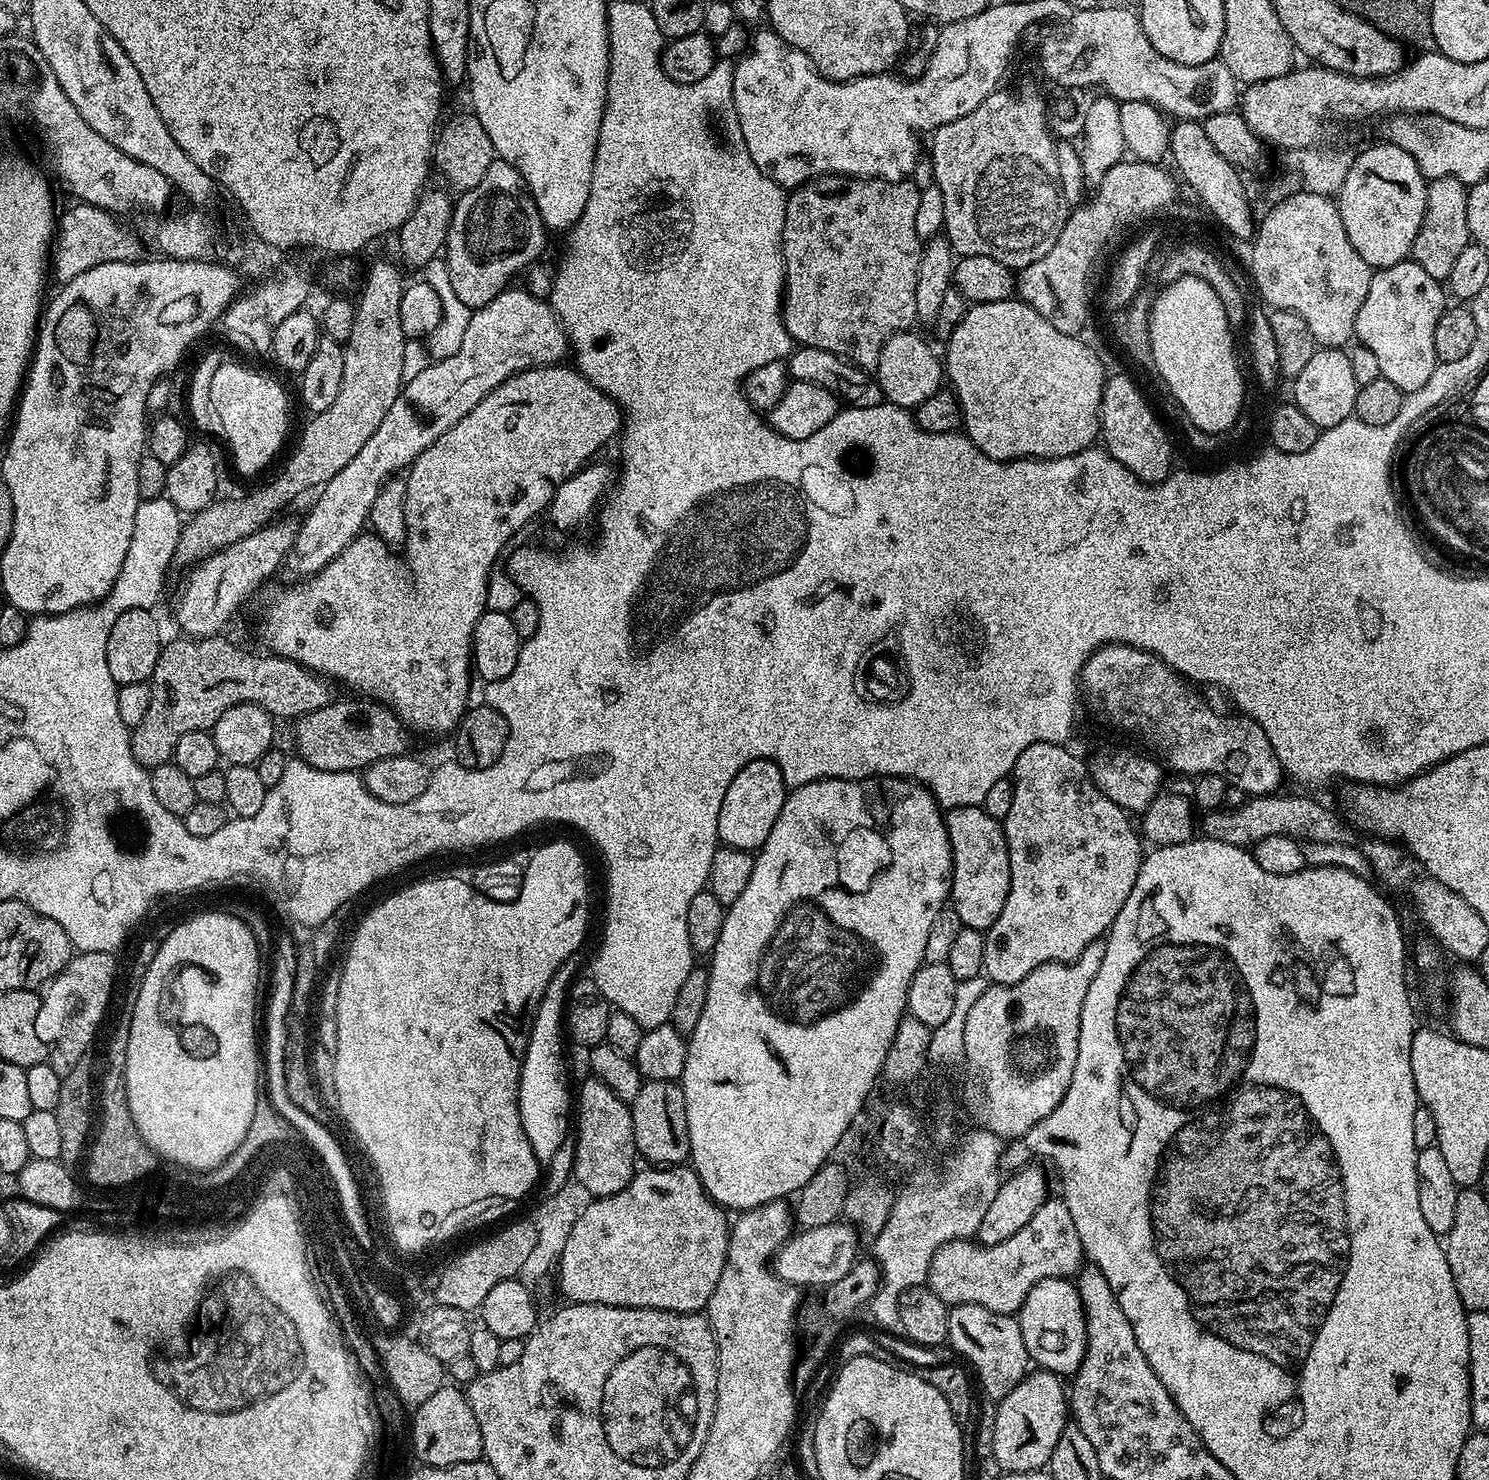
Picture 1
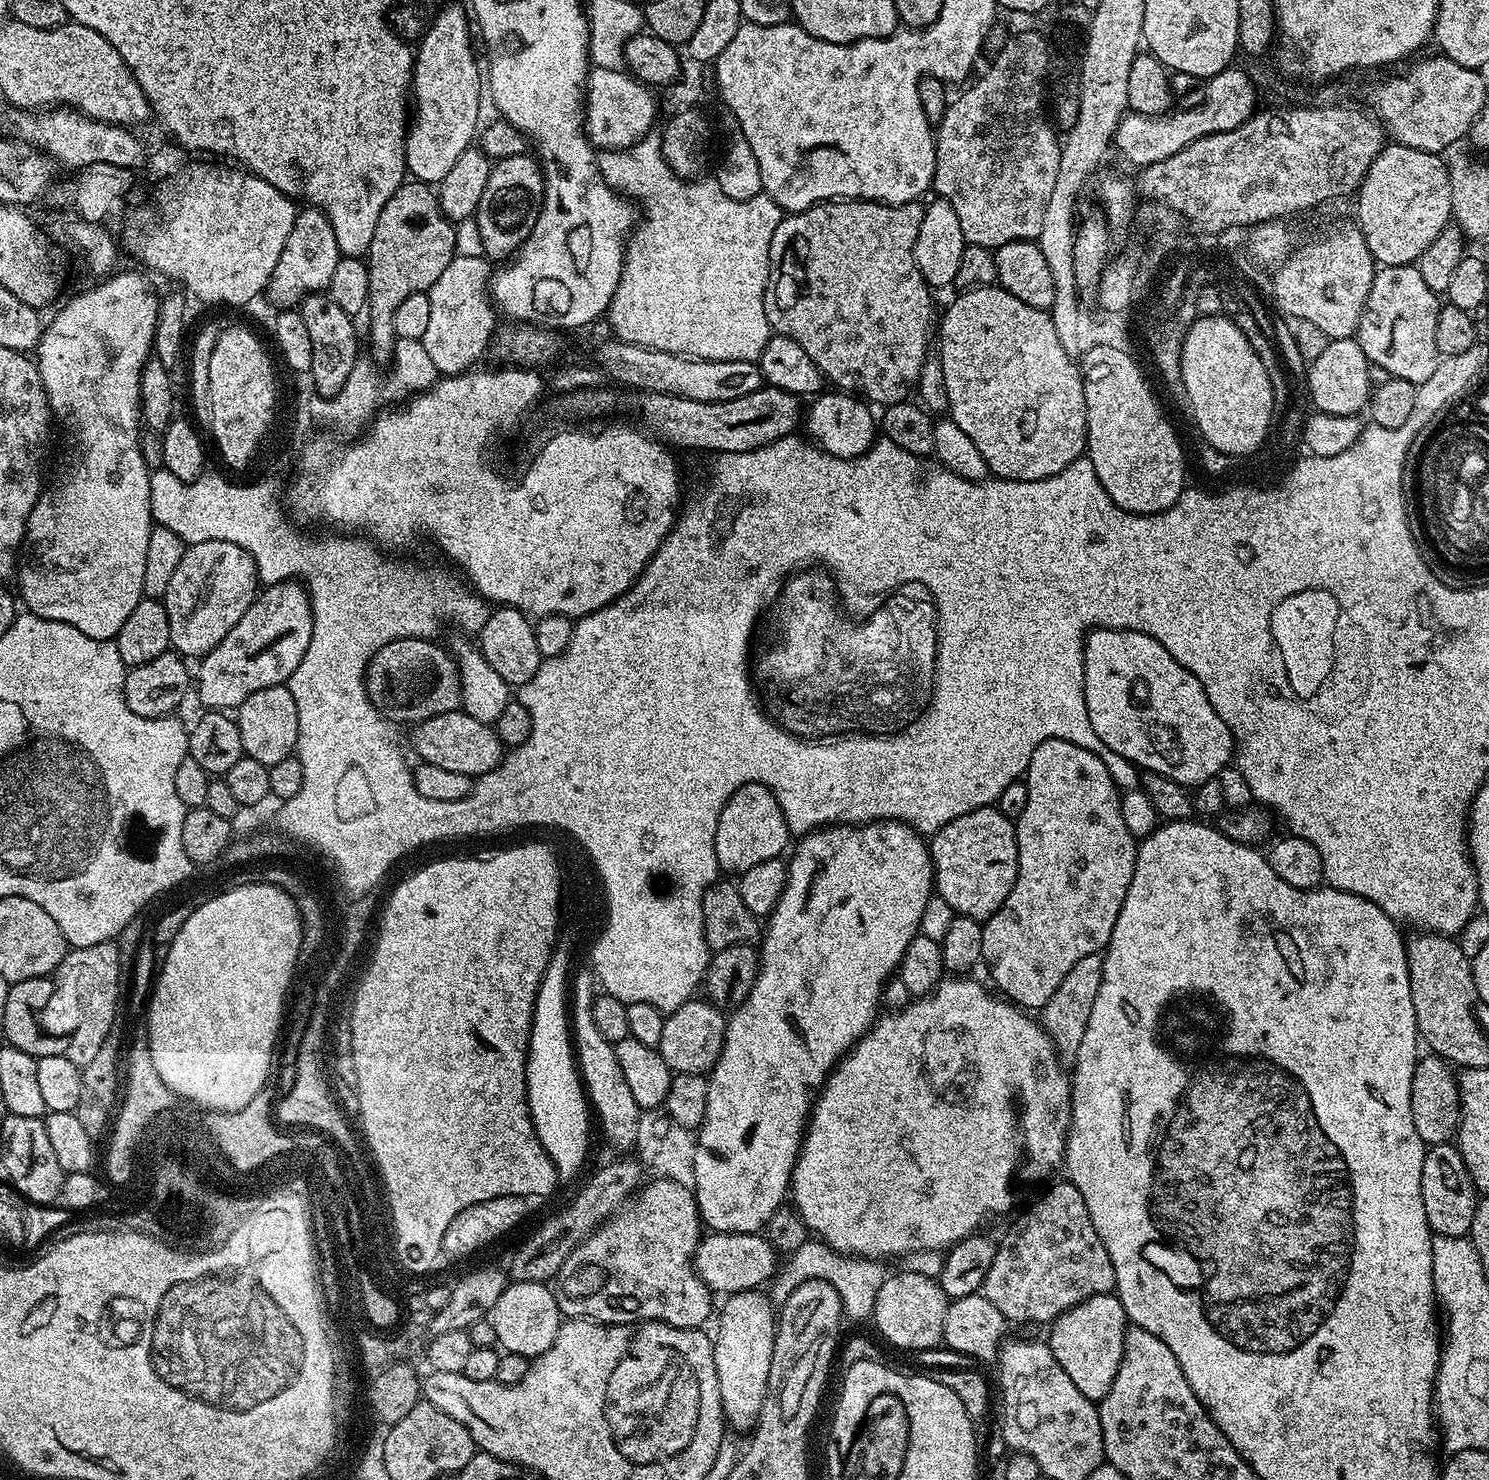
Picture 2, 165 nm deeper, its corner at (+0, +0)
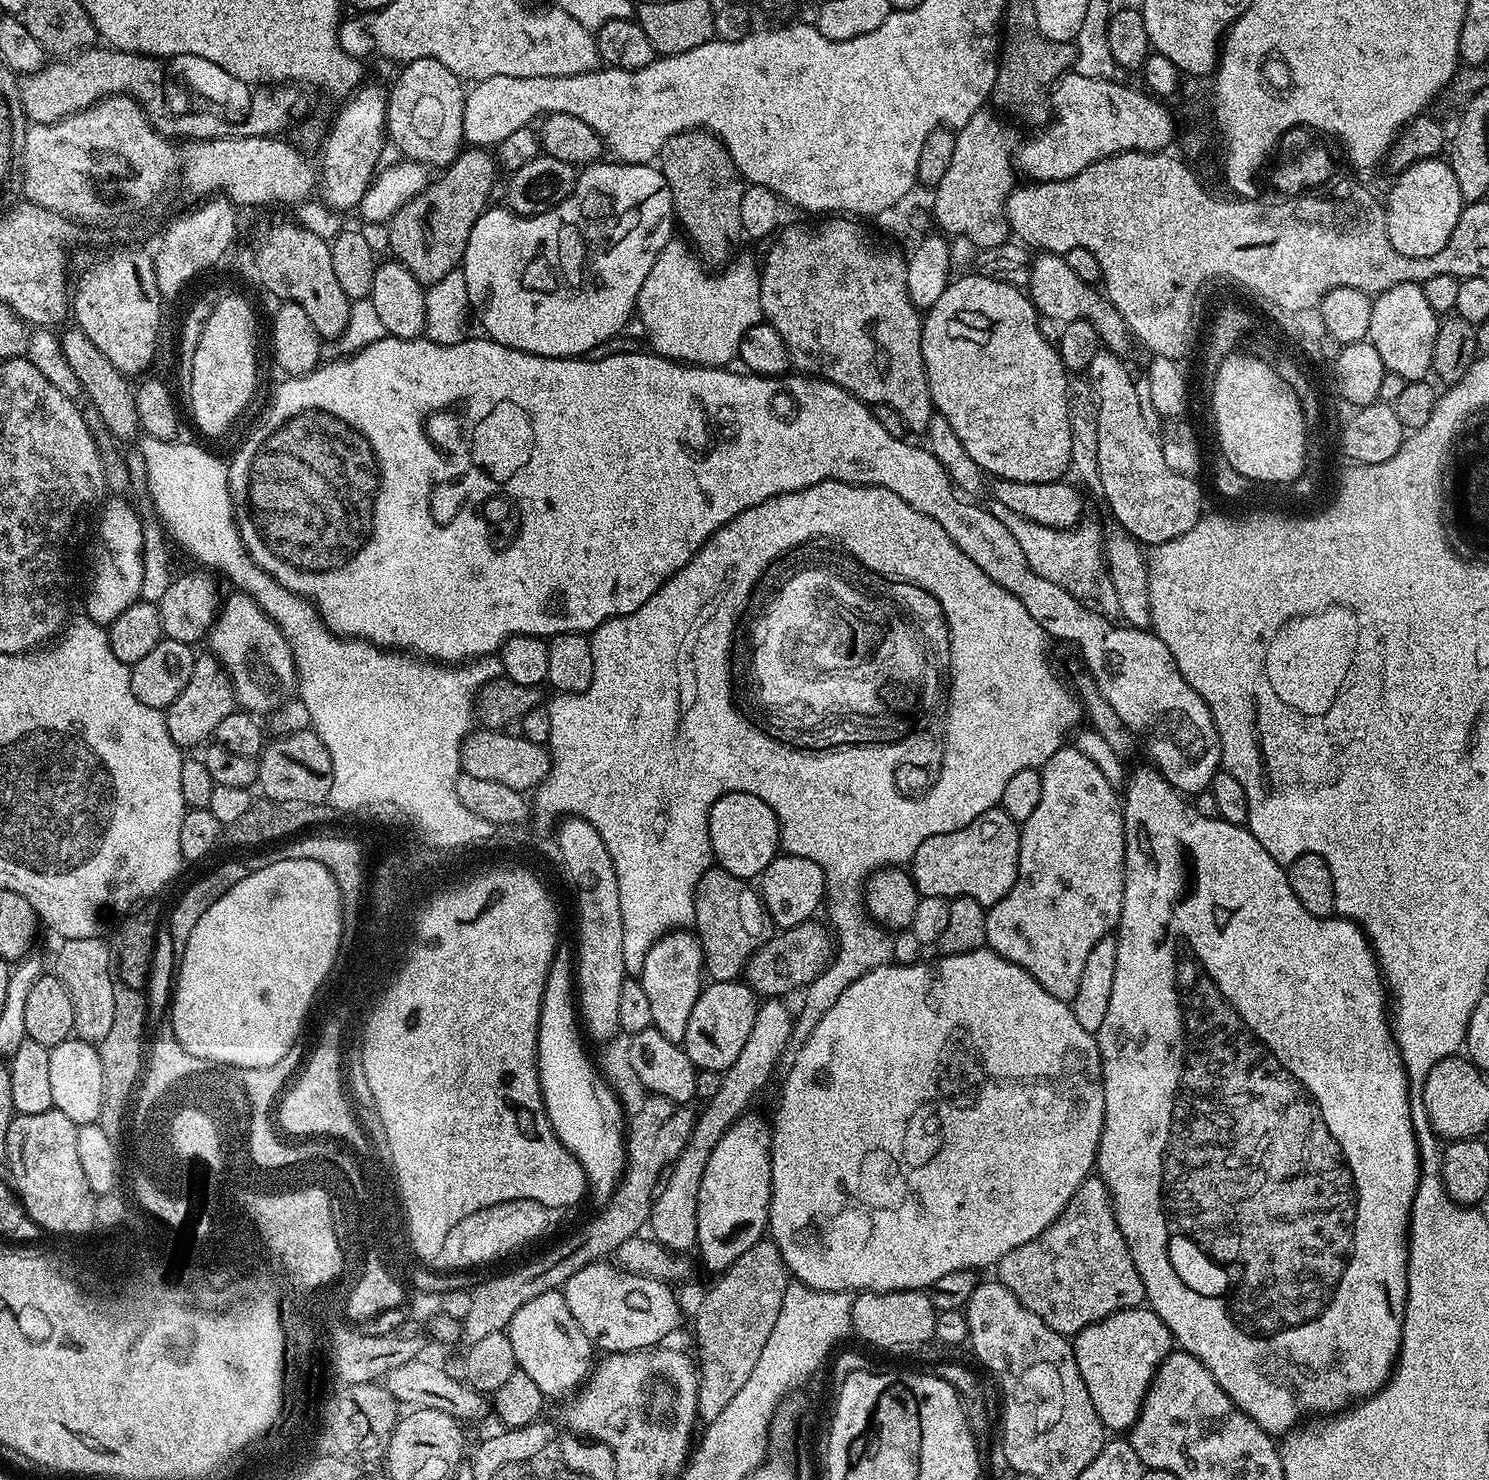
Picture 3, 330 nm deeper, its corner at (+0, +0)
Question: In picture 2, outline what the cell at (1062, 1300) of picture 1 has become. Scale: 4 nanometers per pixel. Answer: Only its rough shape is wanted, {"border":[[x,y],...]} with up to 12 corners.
{"border":[[1112,1292],[1052,1321],[1058,1366],[1098,1402],[1118,1374],[1130,1321]]}

